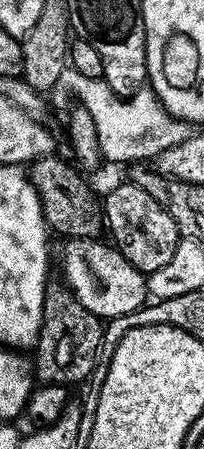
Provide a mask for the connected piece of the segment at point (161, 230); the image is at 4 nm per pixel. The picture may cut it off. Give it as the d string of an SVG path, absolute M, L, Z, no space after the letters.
M132 183L115 186L106 197L103 197L103 221L107 226L107 233L109 229L110 235L113 236L112 244L124 255L127 263L134 265L143 274L148 275L159 271L159 267L163 267L169 262L171 255L175 255L175 247L179 240L175 219L171 219L169 212L155 199L151 199L151 195L143 191L143 187Z

